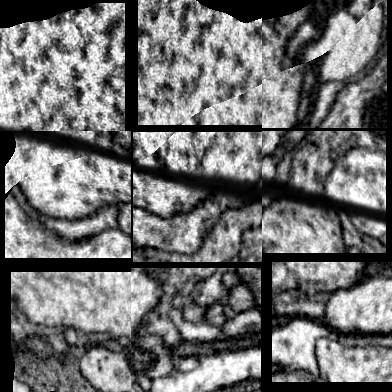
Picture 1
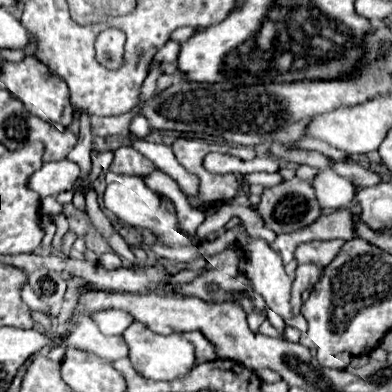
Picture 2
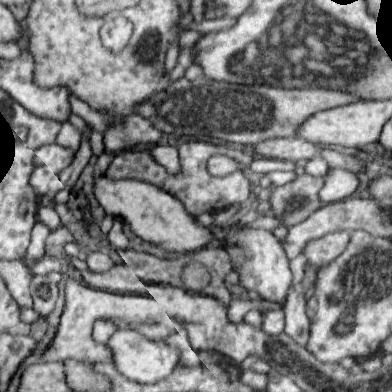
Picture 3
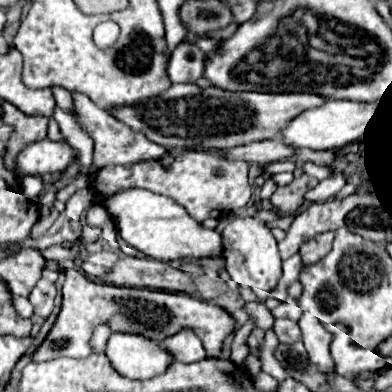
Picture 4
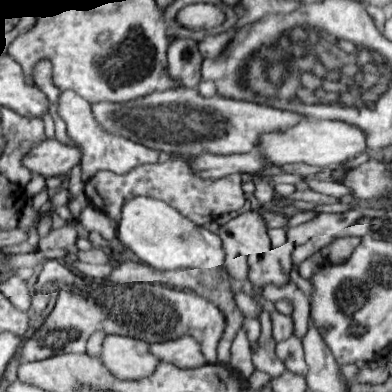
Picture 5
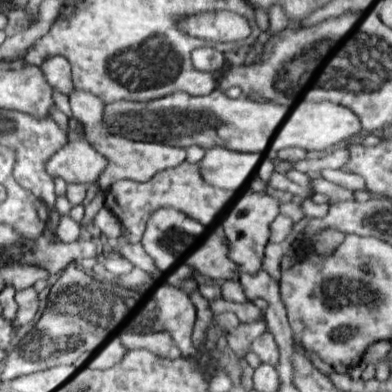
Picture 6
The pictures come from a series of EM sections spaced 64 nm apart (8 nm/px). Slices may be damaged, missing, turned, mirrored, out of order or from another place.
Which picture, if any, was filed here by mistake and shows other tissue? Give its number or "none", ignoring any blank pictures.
1

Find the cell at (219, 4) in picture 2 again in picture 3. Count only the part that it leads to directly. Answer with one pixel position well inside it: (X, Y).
(67, 47)

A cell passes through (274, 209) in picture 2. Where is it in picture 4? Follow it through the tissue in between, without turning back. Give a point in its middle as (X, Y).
(286, 200)

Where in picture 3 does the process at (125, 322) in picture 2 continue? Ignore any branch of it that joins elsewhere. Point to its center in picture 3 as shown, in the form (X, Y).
(104, 330)

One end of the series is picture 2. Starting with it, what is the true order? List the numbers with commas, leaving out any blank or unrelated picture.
2, 3, 4, 5, 6

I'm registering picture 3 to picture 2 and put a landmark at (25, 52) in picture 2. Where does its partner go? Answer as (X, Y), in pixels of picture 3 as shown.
(31, 52)

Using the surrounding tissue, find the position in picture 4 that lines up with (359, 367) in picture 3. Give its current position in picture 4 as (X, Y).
(378, 379)

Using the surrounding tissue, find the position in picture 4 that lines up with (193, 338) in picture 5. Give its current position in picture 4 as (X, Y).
(193, 337)

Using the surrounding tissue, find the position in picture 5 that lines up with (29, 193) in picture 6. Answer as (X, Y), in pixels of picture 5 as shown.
(7, 182)

